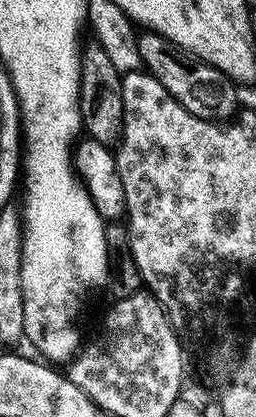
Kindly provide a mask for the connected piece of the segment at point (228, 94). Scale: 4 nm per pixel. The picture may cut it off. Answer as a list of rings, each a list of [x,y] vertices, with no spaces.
[[[142,31],[137,34],[137,39],[145,72],[151,73],[162,84],[164,91],[168,91],[168,95],[184,107],[184,111],[192,111],[192,115],[205,121],[219,123],[229,122],[239,112],[240,93],[235,82],[216,67],[201,64],[197,57],[178,48],[159,33]]]

